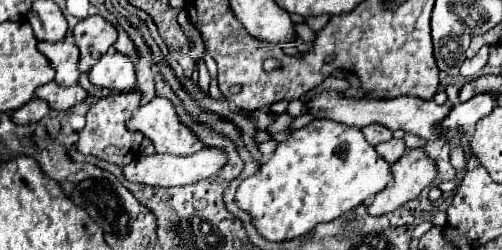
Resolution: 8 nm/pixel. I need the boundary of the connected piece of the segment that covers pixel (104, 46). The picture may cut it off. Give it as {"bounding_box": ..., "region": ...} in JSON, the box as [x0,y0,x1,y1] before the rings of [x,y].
{"bounding_box":[74,16,118,72],"region":[[[88,16],[76,24],[74,38],[80,48],[80,72],[88,72],[114,46],[118,32],[106,18]]]}

